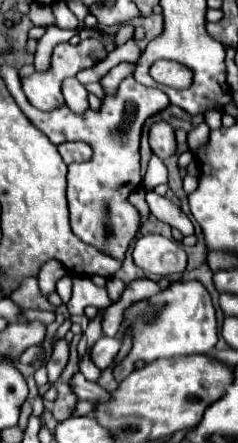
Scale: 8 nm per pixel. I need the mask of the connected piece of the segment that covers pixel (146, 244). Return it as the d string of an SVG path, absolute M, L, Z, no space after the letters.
M143 235L135 241L133 261L145 273L163 277L185 271L187 253L179 241L163 235Z

